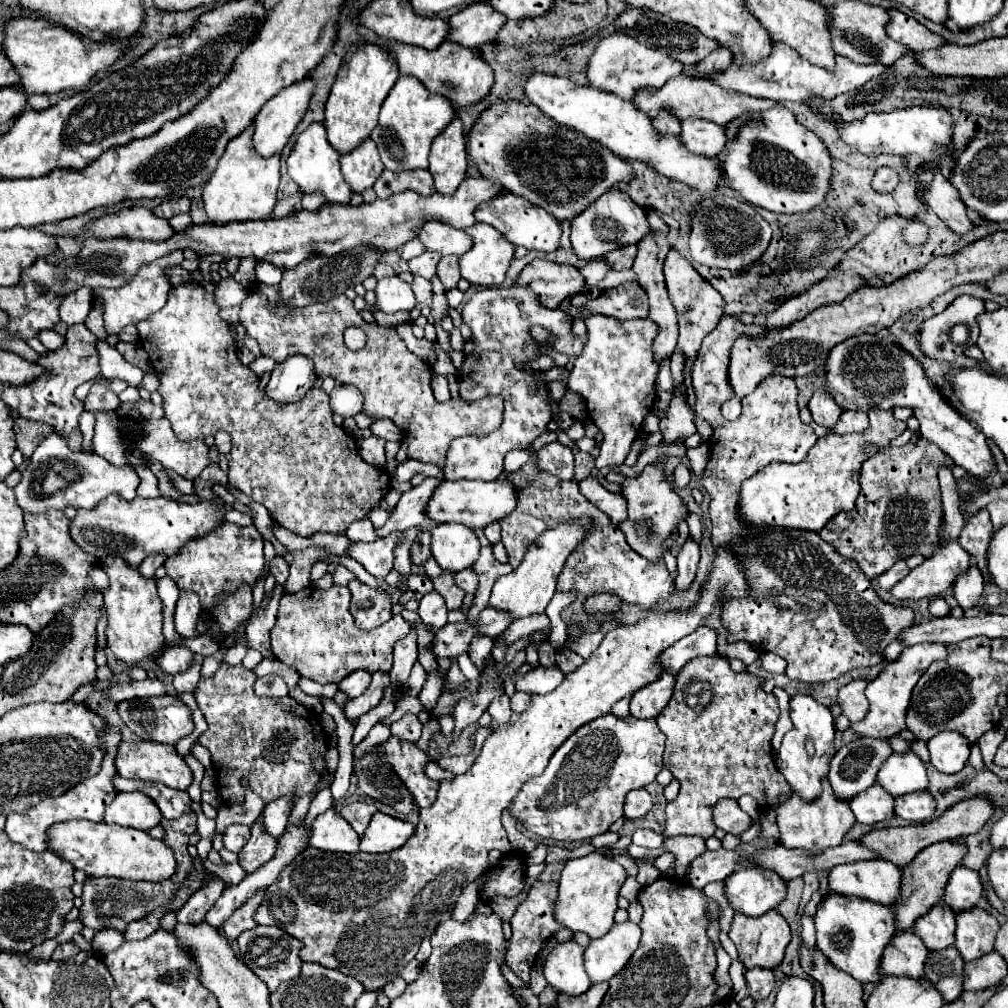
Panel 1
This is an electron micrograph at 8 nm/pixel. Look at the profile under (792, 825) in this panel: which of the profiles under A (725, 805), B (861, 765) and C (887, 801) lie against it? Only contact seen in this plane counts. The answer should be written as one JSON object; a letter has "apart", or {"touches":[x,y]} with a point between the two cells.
{"A":"apart","B":{"touches":[834,791]},"C":{"touches":[852,811]}}

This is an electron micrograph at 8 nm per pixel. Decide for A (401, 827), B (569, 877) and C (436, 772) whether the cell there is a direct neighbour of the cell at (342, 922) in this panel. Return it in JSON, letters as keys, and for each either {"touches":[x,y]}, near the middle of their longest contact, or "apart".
{"A":{"touches":[389,851]},"B":"apart","C":{"touches":[446,780]}}

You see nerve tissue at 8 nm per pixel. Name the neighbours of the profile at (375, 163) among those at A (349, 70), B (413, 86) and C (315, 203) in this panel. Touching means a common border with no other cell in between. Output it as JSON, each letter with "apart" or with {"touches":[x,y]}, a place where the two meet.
{"A":{"touches":[355,146]},"B":{"touches":[378,151]},"C":"apart"}

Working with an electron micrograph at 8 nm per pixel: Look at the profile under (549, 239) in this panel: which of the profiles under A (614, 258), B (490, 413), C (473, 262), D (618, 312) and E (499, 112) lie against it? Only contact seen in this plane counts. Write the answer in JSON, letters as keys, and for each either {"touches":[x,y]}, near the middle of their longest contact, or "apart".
{"A":"apart","B":"apart","C":{"touches":[499,231]},"D":"apart","E":{"touches":[536,205]}}

